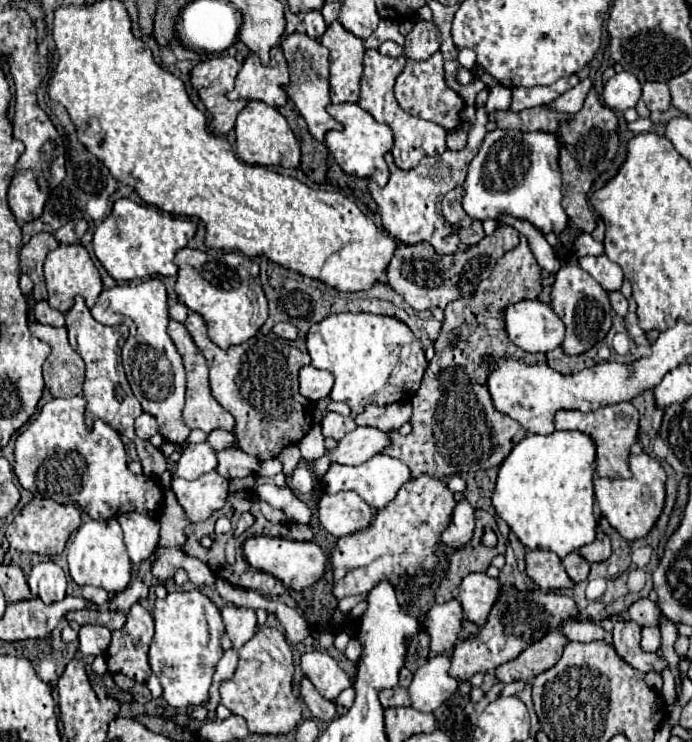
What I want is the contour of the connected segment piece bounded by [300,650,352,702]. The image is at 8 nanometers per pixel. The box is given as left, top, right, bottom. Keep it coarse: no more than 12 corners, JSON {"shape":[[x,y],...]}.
{"shape":[[326,651],[304,653],[300,668],[322,694],[336,702],[352,686]]}

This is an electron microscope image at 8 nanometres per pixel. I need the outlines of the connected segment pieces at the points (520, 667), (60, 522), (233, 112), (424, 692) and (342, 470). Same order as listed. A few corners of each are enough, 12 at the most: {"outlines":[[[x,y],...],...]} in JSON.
{"outlines":[[[560,630],[498,666],[504,684],[530,682],[560,660],[566,636]],[[30,500],[6,530],[20,552],[60,554],[82,524],[74,504]],[[232,56],[196,64],[190,84],[210,112],[210,130],[226,136],[244,98],[228,100],[240,64]],[[428,658],[410,682],[412,708],[434,712],[458,688],[450,658]],[[392,456],[360,466],[332,462],[322,482],[328,494],[356,490],[384,508],[410,480]]]}

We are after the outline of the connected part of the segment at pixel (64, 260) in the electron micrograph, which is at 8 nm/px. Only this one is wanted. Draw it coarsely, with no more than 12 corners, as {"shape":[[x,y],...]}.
{"shape":[[82,244],[44,260],[48,304],[62,314],[82,296],[92,308],[100,272]]}

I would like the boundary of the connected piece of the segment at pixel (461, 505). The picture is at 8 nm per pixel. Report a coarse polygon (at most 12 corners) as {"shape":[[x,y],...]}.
{"shape":[[468,500],[454,506],[442,532],[446,546],[460,548],[472,538],[474,508]]}

